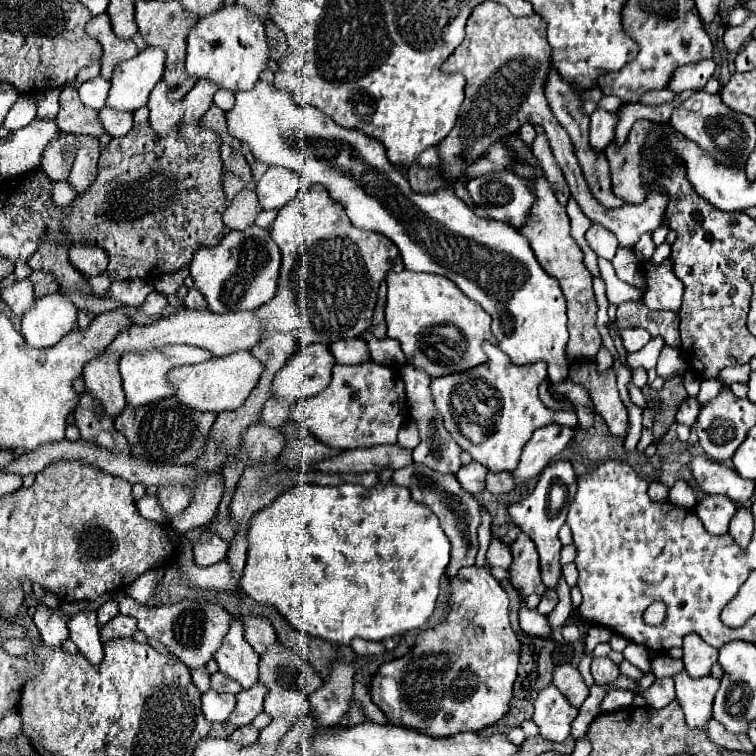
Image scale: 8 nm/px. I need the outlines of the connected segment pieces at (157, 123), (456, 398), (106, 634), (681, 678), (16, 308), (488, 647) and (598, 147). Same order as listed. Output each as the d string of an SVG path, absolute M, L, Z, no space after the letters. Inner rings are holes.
M160 80L148 100L150 108L150 128L166 136L174 126L180 124L192 124L198 122L206 110L212 106L212 96L216 94L218 86L208 80L198 80L196 86L184 96L180 102L172 102L168 98L168 86L164 80Z
M484 344L484 352L488 354L488 362L482 366L476 366L474 370L466 370L460 374L448 374L442 378L432 380L432 394L434 404L440 416L444 418L444 426L450 432L450 436L458 442L458 446L468 452L474 460L482 462L490 472L504 472L504 470L516 470L516 462L520 462L520 454L528 438L532 438L534 430L540 426L546 426L550 422L568 424L572 426L576 422L572 412L554 412L542 404L538 398L538 386L546 378L546 364L524 364L518 366L510 362L506 354L494 344Z
M124 614L114 616L110 622L106 622L100 628L102 642L108 642L112 638L130 638L134 632L136 632L136 620L132 616L124 616Z
M682 670L680 674L674 676L674 682L676 682L676 700L680 702L686 714L686 724L690 728L706 730L712 718L712 702L720 680L710 676L690 678L688 672Z
M28 278L20 280L20 282L14 282L12 286L8 286L8 288L2 290L2 300L10 306L10 310L16 316L26 314L32 308L32 304L34 304L32 282Z
M472 566L472 568L462 568L460 570L460 576L452 582L450 580L450 588L452 588L452 596L448 598L448 614L444 618L444 622L440 622L438 626L430 628L430 630L424 630L422 634L418 634L416 638L416 646L404 654L402 658L396 658L392 662L384 662L378 672L374 674L372 678L372 686L370 686L370 694L372 694L372 702L386 714L388 722L394 724L394 726L406 726L406 728L414 728L418 732L424 732L428 736L452 736L452 734L460 734L460 732L478 732L494 722L498 722L506 712L508 712L508 704L512 700L512 684L516 680L516 668L518 668L518 662L520 662L520 640L516 636L516 632L512 630L510 626L510 620L508 620L508 594L504 592L502 584L490 574L488 568L478 568L478 566Z
M594 110L590 114L590 146L594 152L604 152L604 148L614 138L614 128L618 124L620 110L608 112L608 110Z

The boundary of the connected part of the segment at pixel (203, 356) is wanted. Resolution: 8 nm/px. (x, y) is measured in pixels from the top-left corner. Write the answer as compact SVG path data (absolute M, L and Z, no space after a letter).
M174 344L174 346L164 346L148 352L128 352L120 358L120 374L124 382L124 392L126 392L126 402L132 404L132 408L146 406L150 402L156 402L160 398L172 396L172 384L168 382L168 372L176 366L182 364L198 364L212 358L210 350L198 348L198 346L188 346L188 344Z

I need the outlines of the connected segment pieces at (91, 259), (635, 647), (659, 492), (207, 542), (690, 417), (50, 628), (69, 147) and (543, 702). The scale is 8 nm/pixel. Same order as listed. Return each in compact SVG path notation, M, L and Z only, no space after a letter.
M74 244L70 248L70 262L76 270L80 270L84 276L96 276L106 272L108 266L108 256L104 250L98 246L88 246L88 244Z
M628 642L628 646L624 648L624 658L628 662L632 662L634 666L638 666L644 674L650 674L650 656L648 656L648 650L636 642Z
M652 480L650 488L648 488L648 494L656 502L666 502L668 500L668 486L662 484L660 480Z
M204 530L192 550L194 550L194 562L198 566L210 566L210 564L220 562L220 560L226 558L228 542L222 540L212 530Z
M688 396L682 404L680 404L680 408L678 408L678 412L676 412L676 422L680 422L680 424L686 424L686 426L692 426L694 422L696 422L696 418L698 418L698 414L700 414L700 402L698 402L698 398L696 396Z
M36 610L34 614L34 624L40 630L42 644L50 648L62 646L62 642L68 638L68 626L66 620L58 612L48 612L48 610Z
M60 134L54 142L50 142L42 154L42 164L40 168L48 174L50 180L58 182L58 180L66 180L70 170L72 170L72 162L76 156L76 146L74 146L76 138L74 134Z
M550 684L542 688L534 700L532 720L540 728L540 734L552 742L564 742L572 730L572 720L578 710L562 696L562 692Z

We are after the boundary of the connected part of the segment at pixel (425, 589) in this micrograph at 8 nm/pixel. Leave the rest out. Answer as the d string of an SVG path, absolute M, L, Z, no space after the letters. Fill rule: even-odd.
M298 484L286 492L282 492L272 504L262 508L250 518L250 528L248 528L248 554L246 554L246 568L244 576L240 580L240 588L254 598L260 604L270 604L274 606L284 618L296 626L296 630L302 630L310 636L334 642L334 644L344 644L348 646L352 638L360 636L366 640L384 640L390 636L398 636L416 628L422 628L424 622L430 618L436 598L440 592L440 580L444 574L444 568L450 562L450 542L446 534L442 532L440 520L428 506L414 502L410 496L410 490L404 486L396 484L378 484L374 488L364 488L358 484L340 484L340 486L320 486L320 484Z

